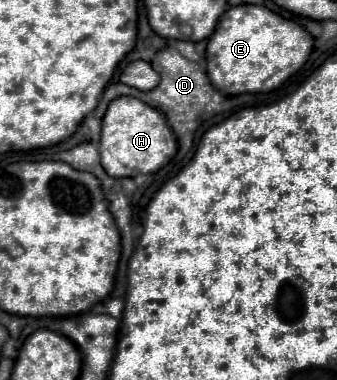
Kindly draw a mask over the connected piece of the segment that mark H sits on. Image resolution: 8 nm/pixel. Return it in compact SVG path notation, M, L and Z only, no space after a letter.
M117 97L109 103L103 117L103 131L99 141L101 165L109 177L135 177L139 173L155 173L171 161L175 151L175 133L157 109L135 97Z

